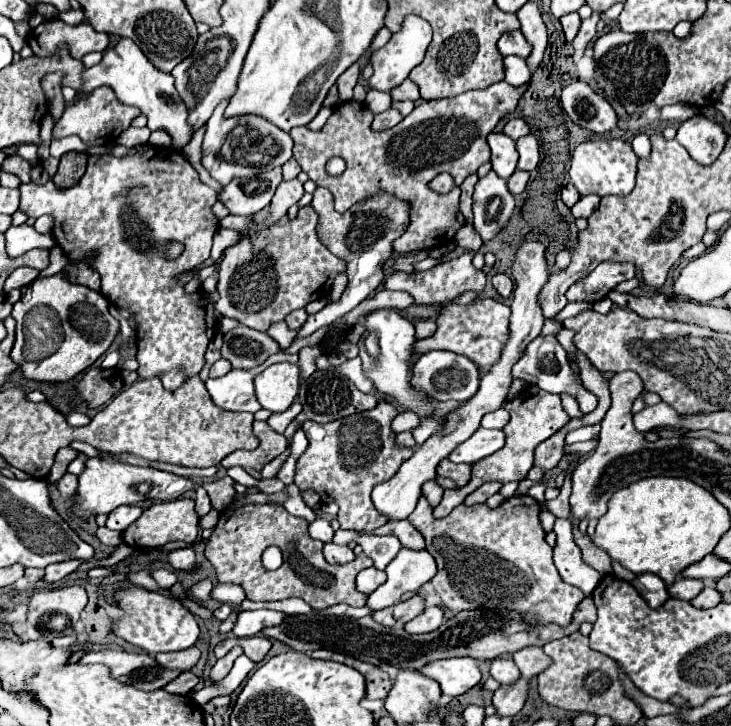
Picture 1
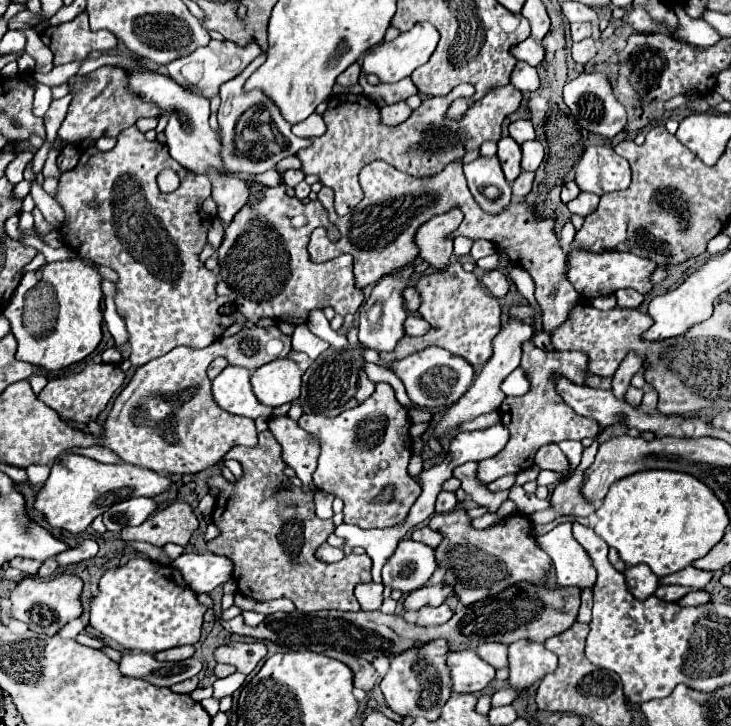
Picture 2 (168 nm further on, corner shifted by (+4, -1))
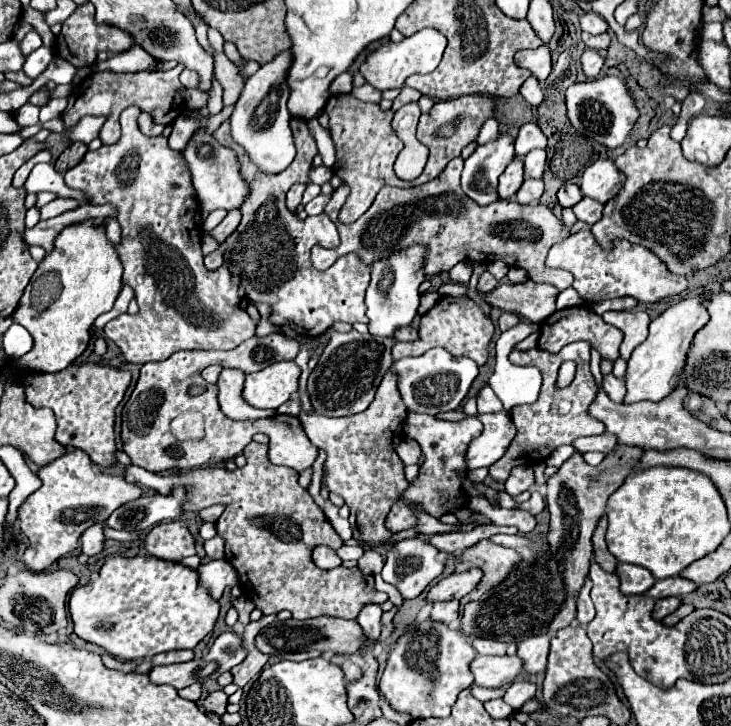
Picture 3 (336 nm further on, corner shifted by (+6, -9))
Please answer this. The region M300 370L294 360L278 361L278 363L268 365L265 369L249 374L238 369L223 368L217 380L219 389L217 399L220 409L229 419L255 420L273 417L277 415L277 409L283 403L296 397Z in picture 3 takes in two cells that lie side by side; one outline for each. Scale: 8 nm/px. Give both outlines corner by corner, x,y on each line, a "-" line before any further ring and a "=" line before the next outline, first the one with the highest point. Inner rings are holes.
287,360
245,374
242,398
253,407
277,410
288,399
296,397
300,370
294,360
=
222,369
218,376
217,386
219,393
217,399
223,413
229,419
255,420
273,417
277,410
267,410
253,407
242,398
242,390
245,381
245,373
238,369

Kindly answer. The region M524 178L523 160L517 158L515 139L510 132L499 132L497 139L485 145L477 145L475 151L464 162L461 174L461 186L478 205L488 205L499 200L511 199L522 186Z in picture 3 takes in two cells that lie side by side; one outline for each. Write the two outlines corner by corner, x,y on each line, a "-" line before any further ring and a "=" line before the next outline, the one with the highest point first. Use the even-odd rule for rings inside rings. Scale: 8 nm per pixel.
499,132
497,139
477,145
464,162
461,174
464,193
478,205
498,202
499,177
514,158
517,158
515,139
510,132
=
514,158
513,162
510,162
504,173
499,177
497,187
499,200
514,198
518,189
522,186
523,178
523,160
521,158

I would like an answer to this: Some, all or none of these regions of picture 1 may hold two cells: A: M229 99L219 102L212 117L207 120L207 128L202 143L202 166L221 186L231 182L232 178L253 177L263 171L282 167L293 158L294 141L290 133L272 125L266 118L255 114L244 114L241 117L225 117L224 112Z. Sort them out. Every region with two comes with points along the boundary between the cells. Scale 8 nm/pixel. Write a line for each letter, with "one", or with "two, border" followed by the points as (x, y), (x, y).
A: one

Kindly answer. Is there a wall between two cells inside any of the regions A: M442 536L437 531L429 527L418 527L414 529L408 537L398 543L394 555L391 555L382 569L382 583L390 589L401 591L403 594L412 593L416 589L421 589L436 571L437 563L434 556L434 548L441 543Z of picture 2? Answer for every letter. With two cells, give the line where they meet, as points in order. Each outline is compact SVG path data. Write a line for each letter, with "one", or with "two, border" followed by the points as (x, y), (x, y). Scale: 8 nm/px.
A: two, border (408, 538), (423, 542), (433, 548)

